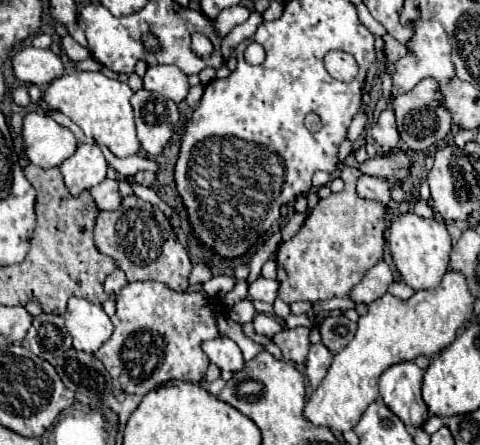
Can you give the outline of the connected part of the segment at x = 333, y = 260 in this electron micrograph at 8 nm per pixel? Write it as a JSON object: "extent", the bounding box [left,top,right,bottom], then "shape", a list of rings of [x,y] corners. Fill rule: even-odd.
{"extent":[278,168,388,304],"shape":[[[342,168],[340,178],[344,180],[344,190],[338,194],[330,194],[328,198],[322,198],[316,208],[308,214],[304,226],[300,228],[300,232],[290,238],[288,242],[280,244],[280,252],[278,252],[278,262],[284,266],[288,278],[284,284],[280,284],[278,290],[278,298],[284,300],[286,304],[296,302],[296,300],[306,300],[306,302],[326,302],[334,296],[340,298],[348,298],[348,292],[354,284],[360,282],[360,278],[364,276],[364,272],[372,266],[376,266],[382,258],[384,258],[384,230],[386,230],[386,214],[388,214],[388,206],[382,202],[374,202],[374,200],[364,200],[356,194],[356,180],[360,178],[360,170],[358,168]]]}

